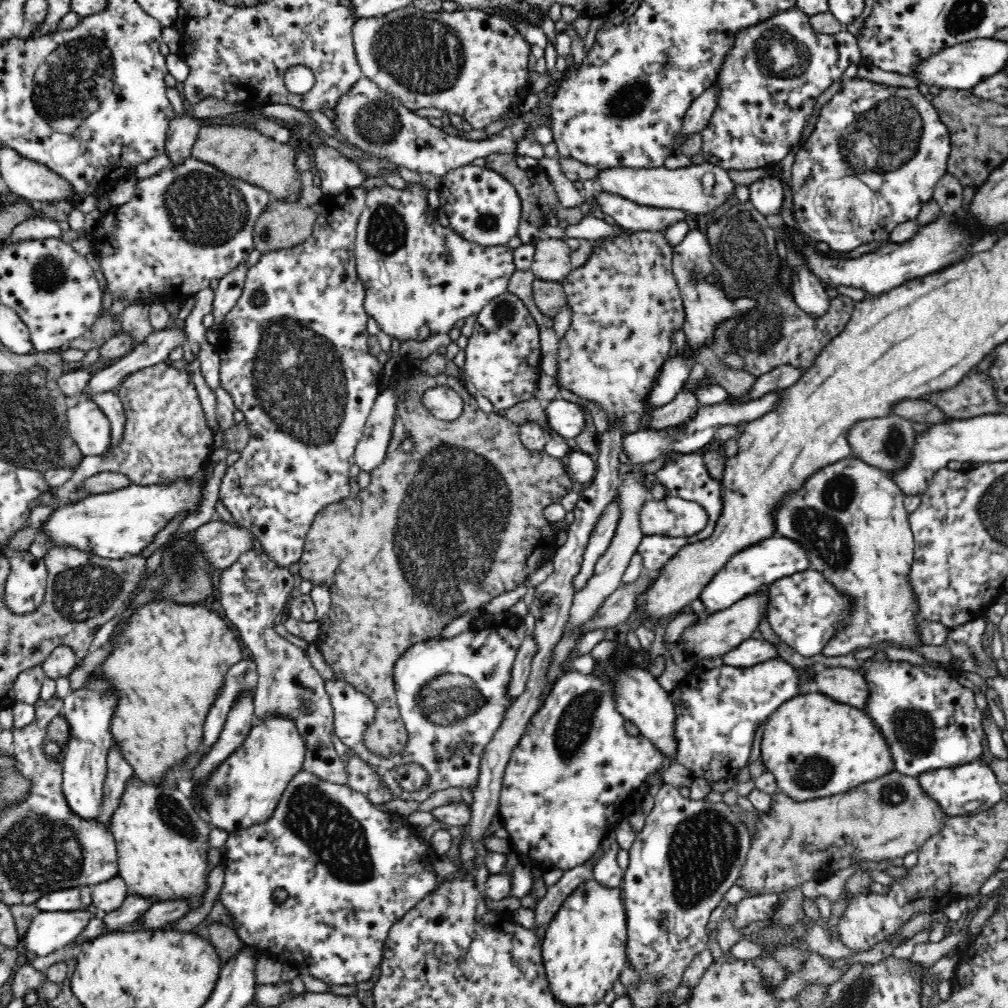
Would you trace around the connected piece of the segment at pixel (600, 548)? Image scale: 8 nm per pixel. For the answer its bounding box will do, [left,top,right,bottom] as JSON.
[574,493,622,590]

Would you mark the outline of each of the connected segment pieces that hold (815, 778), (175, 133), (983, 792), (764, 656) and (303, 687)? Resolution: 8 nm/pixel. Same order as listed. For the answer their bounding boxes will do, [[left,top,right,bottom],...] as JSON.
[[760,689,894,802],[162,115,200,170],[917,757,1002,817],[722,639,778,668],[220,549,347,785]]

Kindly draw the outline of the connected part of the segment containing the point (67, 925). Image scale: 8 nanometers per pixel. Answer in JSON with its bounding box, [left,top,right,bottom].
[20,911,98,956]

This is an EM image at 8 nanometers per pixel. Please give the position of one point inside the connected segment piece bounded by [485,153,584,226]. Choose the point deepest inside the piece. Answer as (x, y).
(536, 192)

